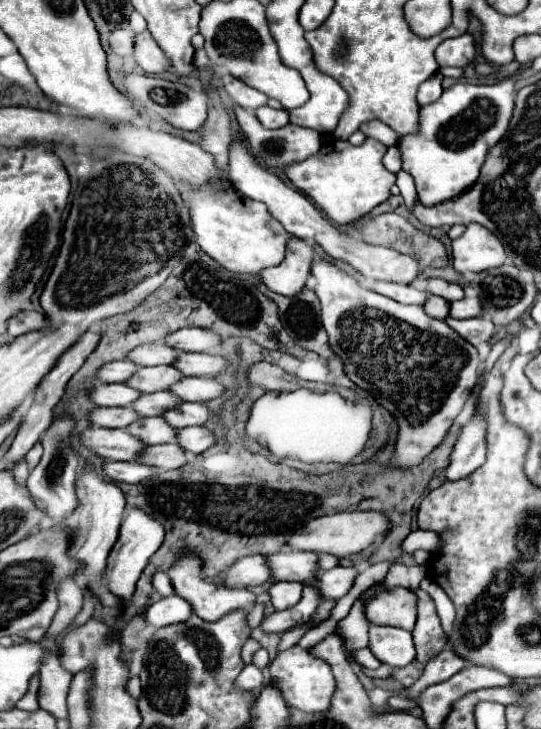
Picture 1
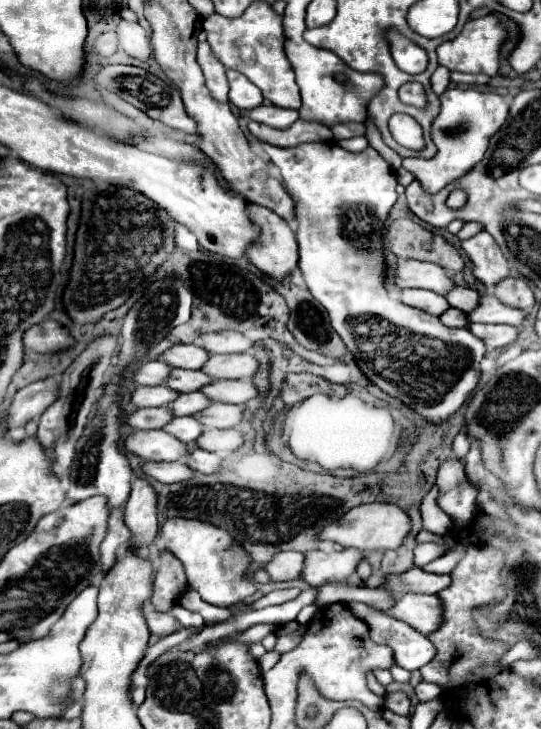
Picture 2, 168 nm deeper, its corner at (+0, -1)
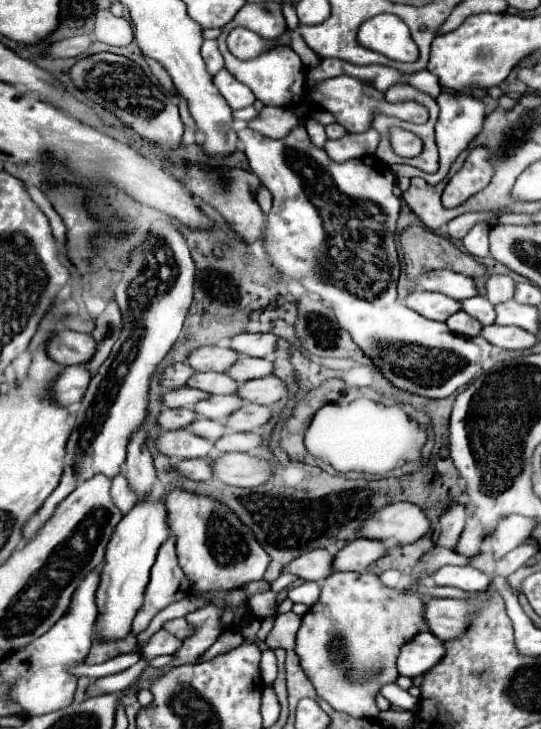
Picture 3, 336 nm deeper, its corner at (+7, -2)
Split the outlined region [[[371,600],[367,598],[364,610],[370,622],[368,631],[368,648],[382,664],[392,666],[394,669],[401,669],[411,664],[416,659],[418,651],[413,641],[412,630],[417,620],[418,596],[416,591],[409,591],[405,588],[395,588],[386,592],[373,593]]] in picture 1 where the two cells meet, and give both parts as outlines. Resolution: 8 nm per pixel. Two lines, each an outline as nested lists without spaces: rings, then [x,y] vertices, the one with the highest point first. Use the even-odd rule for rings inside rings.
[[[395,588],[386,592],[373,593],[371,600],[367,598],[364,610],[370,624],[391,625],[396,628],[403,628],[412,632],[417,620],[418,596],[416,591],[409,591],[405,588]]]
[[[370,624],[368,648],[382,664],[401,669],[416,659],[412,632],[391,625]]]

